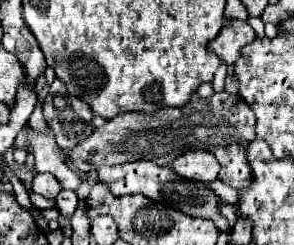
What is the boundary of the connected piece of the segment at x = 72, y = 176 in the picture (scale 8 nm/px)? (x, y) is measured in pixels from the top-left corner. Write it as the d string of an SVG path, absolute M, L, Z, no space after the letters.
M27 124L27 144L29 144L29 154L35 156L35 168L37 172L49 172L53 174L59 184L67 190L77 190L81 184L81 176L77 170L71 168L67 152L57 146L55 134L51 130L33 130Z

